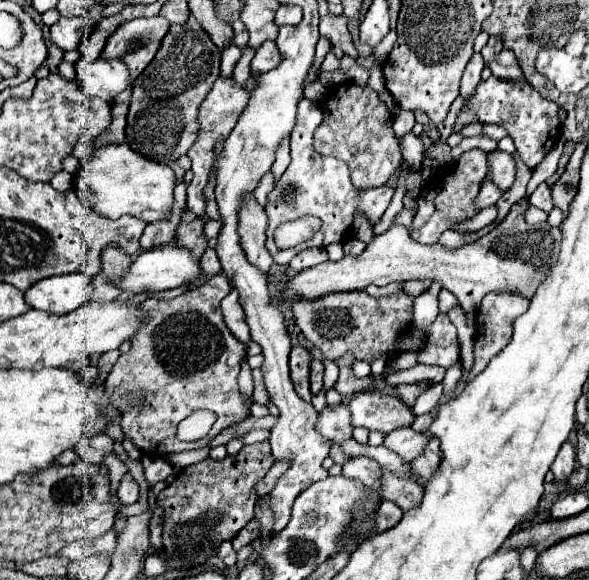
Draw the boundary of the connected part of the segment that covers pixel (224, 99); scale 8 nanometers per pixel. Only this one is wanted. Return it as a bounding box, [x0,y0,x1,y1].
[187,76,250,216]

